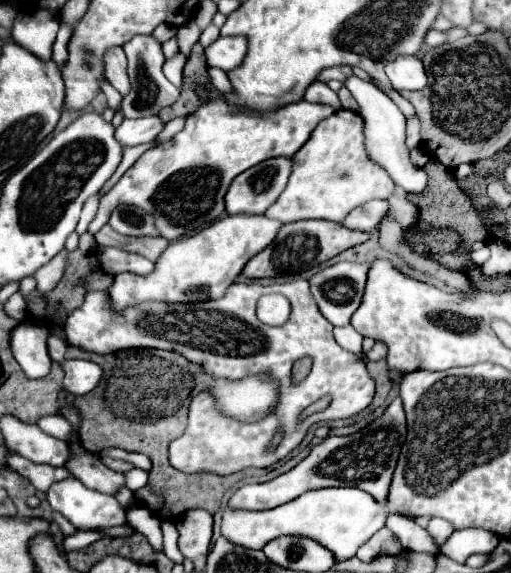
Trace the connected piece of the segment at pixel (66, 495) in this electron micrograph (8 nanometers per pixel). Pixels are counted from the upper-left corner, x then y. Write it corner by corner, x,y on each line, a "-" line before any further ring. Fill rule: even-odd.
73,476
65,478
61,482
55,482
47,490
47,500
49,500
51,508
61,512
71,524
75,524
77,530
93,530
93,528
99,528
99,526
121,526
121,524
127,522
125,520
125,508
121,508
119,502
113,496
91,490
81,480
73,478

